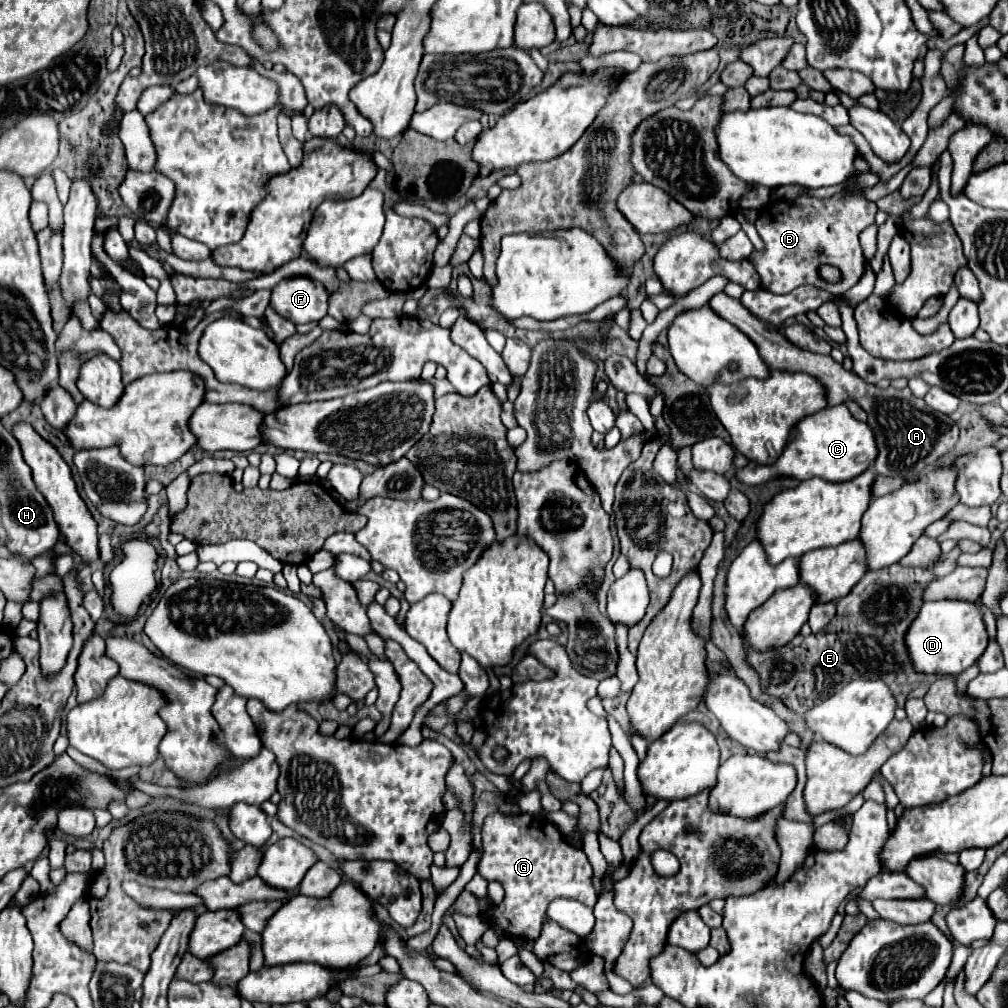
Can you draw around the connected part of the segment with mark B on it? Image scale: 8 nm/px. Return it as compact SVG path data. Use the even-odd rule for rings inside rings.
M848 185L846 191L828 199L798 195L794 199L778 199L776 203L770 201L760 209L762 213L754 225L764 241L764 249L752 251L750 261L754 261L754 269L758 271L760 283L766 291L786 295L792 289L808 283L840 295L860 281L866 269L866 259L858 235L874 223L876 215L876 203L864 199L860 191L860 185ZM820 265L836 265L842 273L840 281L826 283L818 275Z

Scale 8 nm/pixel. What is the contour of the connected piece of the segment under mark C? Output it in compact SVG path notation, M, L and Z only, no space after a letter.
M838 405L808 415L800 423L796 423L794 431L790 433L790 441L786 443L776 463L760 465L752 461L744 469L738 469L736 475L742 483L748 485L764 485L780 477L796 481L806 481L812 477L820 477L826 481L850 481L864 473L874 463L876 455L878 449L870 427L862 421L856 421L844 405Z

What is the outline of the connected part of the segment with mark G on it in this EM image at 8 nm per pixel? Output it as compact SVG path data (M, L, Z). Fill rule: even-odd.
M492 813L482 827L484 855L478 863L478 873L486 881L500 881L506 897L502 905L484 913L490 925L498 925L508 935L522 939L538 939L546 917L546 907L556 897L578 899L584 905L594 905L598 895L592 885L592 865L584 851L568 845L560 831L542 815L500 815Z

